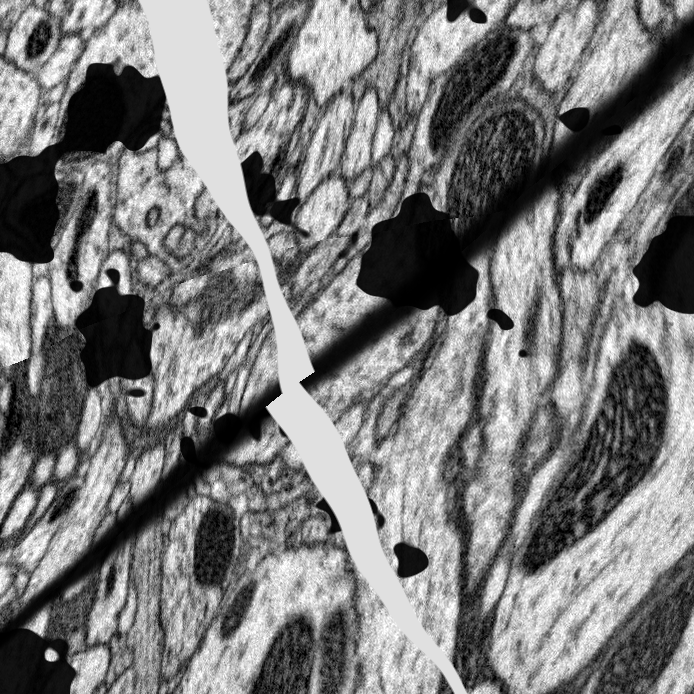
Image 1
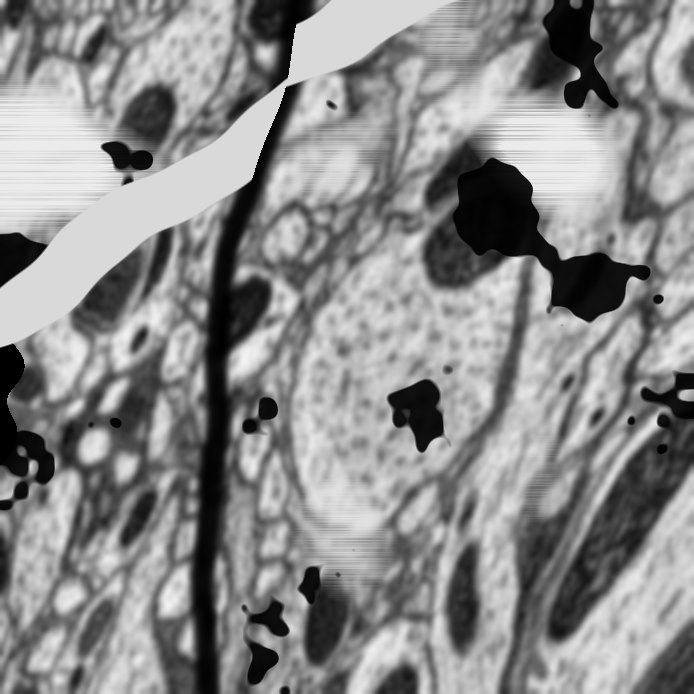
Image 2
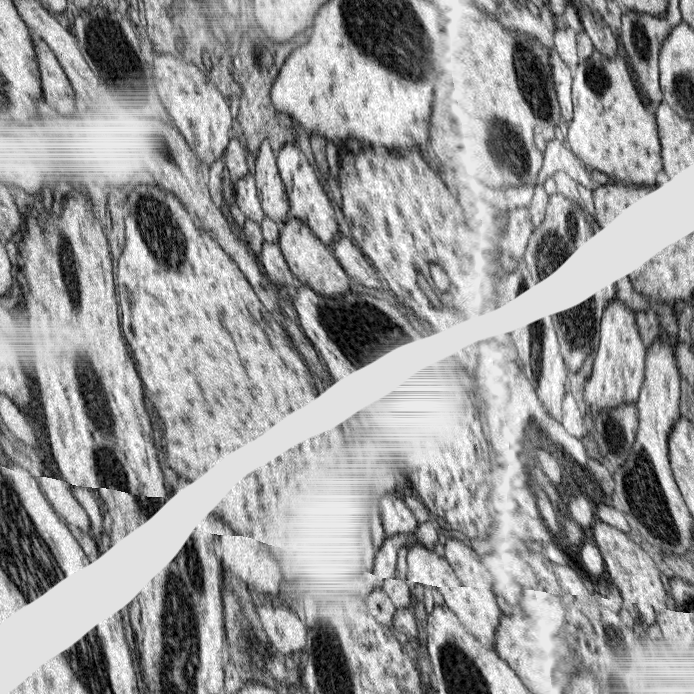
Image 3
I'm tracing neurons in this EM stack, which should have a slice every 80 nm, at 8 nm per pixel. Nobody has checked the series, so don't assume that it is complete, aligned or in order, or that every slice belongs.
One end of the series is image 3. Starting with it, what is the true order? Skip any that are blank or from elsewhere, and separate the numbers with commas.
3, 2, 1

